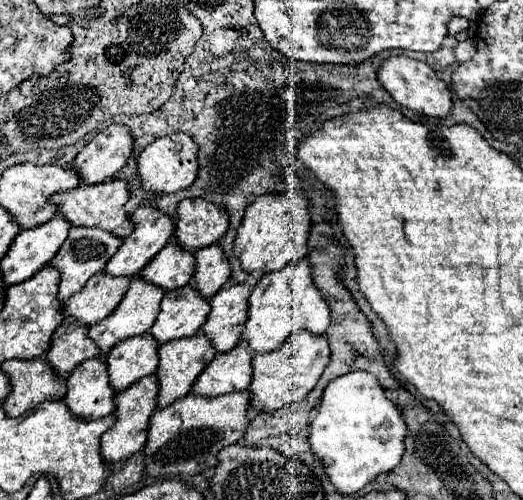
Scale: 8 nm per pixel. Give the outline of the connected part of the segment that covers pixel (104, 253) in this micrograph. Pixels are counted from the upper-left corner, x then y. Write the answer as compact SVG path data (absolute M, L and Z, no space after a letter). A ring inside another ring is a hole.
M72 227L68 233L68 239L64 241L64 245L60 247L60 251L56 253L56 257L50 261L52 267L56 267L62 273L62 281L60 281L60 293L58 299L66 301L70 299L74 293L78 293L86 281L96 275L98 271L104 269L104 265L108 263L108 259L118 251L118 247L122 245L122 239L102 231L102 229L88 229L88 227ZM74 243L74 247L72 247Z

